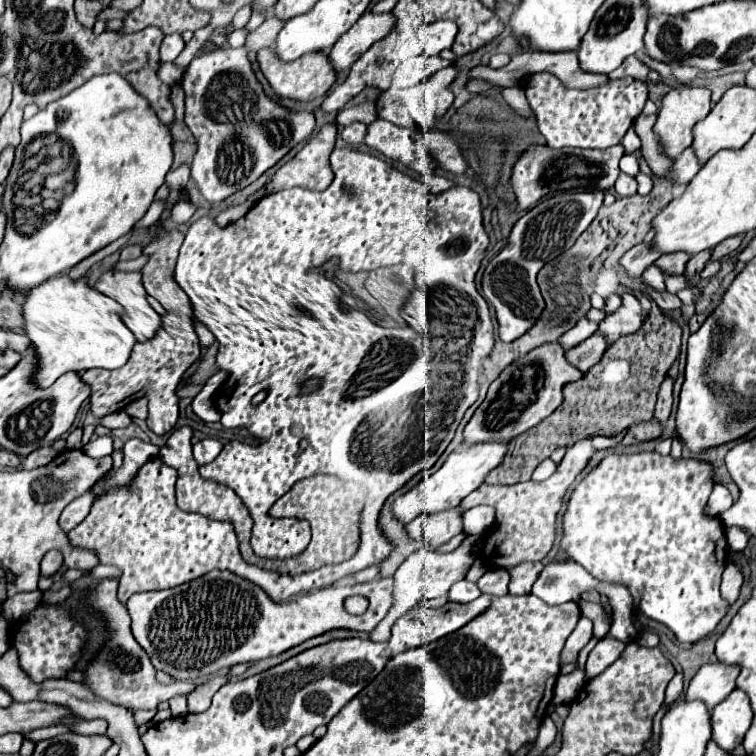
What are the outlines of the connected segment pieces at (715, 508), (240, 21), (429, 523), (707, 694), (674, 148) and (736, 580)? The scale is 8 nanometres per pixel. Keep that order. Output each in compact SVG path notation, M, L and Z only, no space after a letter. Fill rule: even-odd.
M715 485L711 491L711 497L707 501L707 507L705 507L705 515L721 517L721 513L727 511L731 507L731 503L733 503L731 493L723 485Z
M243 5L243 7L235 13L235 17L233 17L233 25L235 25L235 29L245 27L247 21L249 21L249 17L251 17L251 5Z
M459 507L439 513L419 515L415 521L407 523L409 537L425 539L425 543L433 549L441 547L451 537L461 533L461 529L463 529L463 511L459 511Z
M719 661L703 665L691 679L685 697L689 701L699 699L707 705L707 709L713 709L735 689L737 677L739 677L739 667L735 665L725 665Z
M679 87L671 89L663 97L655 123L655 133L661 139L663 151L671 159L677 159L683 153L683 149L687 149L693 143L693 127L697 121L707 117L709 111L711 111L711 91L707 87Z
M729 563L723 571L723 581L721 581L721 593L723 597L731 603L735 603L735 599L739 597L739 589L743 583L743 575L737 567L733 567L733 563Z

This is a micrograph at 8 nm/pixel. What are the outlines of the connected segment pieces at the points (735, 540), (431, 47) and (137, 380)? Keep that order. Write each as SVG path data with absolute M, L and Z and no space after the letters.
M728 527L727 532L727 544L731 552L743 551L749 541L749 536L745 531L739 529L739 527Z
M437 21L423 25L419 29L419 39L423 41L421 53L425 57L437 57L441 51L451 49L457 35L457 27L451 21Z
M177 229L163 231L157 235L149 245L145 245L143 255L149 257L145 267L141 269L143 275L143 287L147 295L155 297L163 309L167 311L161 321L161 329L155 333L153 339L145 343L137 343L131 351L129 361L115 371L105 371L105 369L91 369L81 375L83 383L91 387L91 411L97 419L113 413L117 405L127 403L135 397L147 397L149 399L149 414L147 426L155 435L165 435L169 433L179 418L179 398L175 395L175 387L185 375L185 371L201 357L199 341L193 329L191 321L191 301L185 295L185 291L177 285L173 271L177 263L177 251L183 243L183 233Z

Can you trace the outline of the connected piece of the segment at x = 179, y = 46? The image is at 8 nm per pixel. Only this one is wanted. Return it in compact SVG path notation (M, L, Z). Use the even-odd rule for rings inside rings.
M167 35L161 43L161 61L174 62L177 55L183 51L185 41L181 39L181 35Z

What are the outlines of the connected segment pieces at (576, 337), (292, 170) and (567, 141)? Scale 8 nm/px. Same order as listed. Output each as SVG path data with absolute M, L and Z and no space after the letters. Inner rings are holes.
M585 317L585 319L581 319L571 331L567 331L559 341L561 341L561 345L563 345L565 349L571 349L571 347L579 345L581 341L585 341L589 335L593 335L595 331L597 331L597 323Z
M327 124L287 163L283 165L267 183L267 191L275 193L287 187L309 187L313 191L323 191L333 181L333 171L329 167L329 155L335 147L338 134L336 124Z
M533 73L525 77L523 89L531 109L537 115L539 131L553 149L607 149L621 143L623 135L643 111L647 101L647 85L635 77L615 79L591 89L569 89L551 73Z

